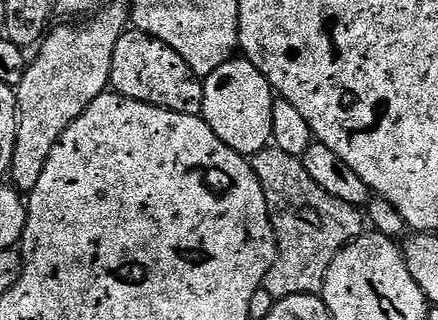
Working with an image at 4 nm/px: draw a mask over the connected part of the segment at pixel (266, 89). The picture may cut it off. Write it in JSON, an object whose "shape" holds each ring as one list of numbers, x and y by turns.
{"shape":[[231,59,225,61,202,81,203,121,216,131,216,135,232,151,247,159,267,148,272,141,272,107,276,94,268,79,250,61]]}

